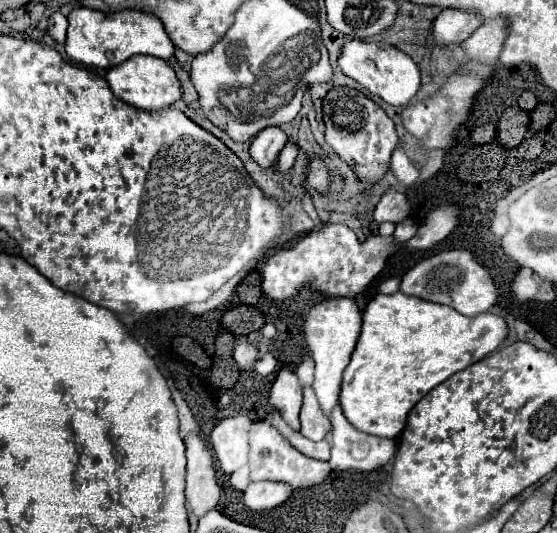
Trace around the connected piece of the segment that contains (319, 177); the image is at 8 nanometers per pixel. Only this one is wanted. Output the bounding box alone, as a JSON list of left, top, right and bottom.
[304,160,328,192]

